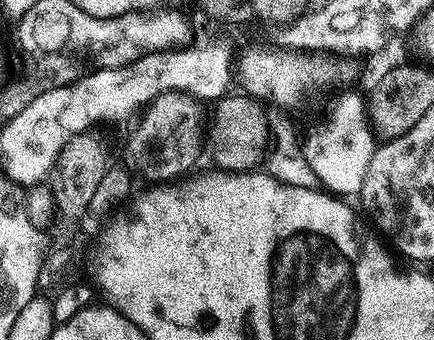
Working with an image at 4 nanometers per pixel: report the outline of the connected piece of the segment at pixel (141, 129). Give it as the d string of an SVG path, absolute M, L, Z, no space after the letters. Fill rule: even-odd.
M167 92L154 98L143 109L142 115L135 121L136 129L128 136L123 163L129 173L152 180L148 182L172 182L175 181L172 180L175 176L190 171L200 154L202 156L202 120L200 124L199 107L201 105L193 97L186 96L183 92Z

